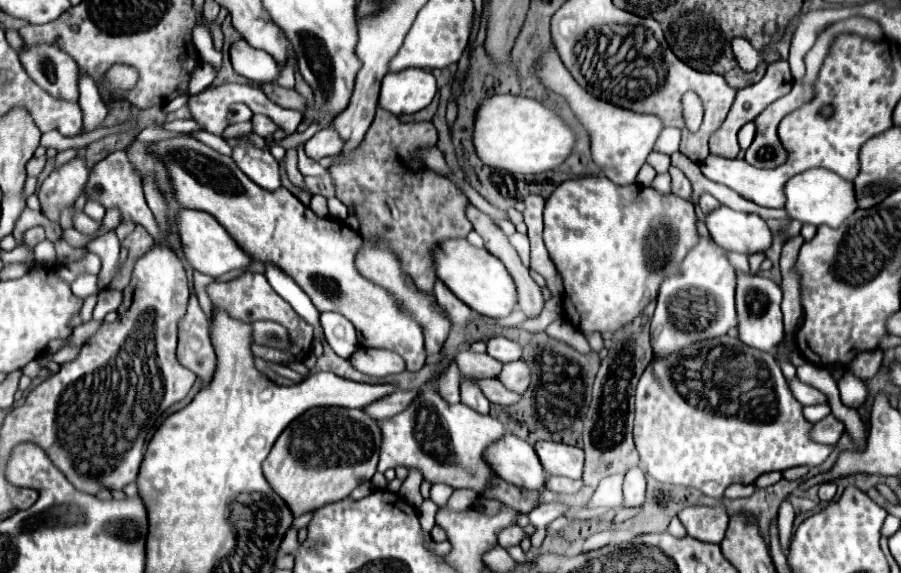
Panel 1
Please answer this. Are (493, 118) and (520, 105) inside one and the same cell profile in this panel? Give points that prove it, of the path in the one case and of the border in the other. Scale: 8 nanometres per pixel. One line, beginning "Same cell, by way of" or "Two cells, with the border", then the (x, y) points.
Same cell, by way of (507, 118)

